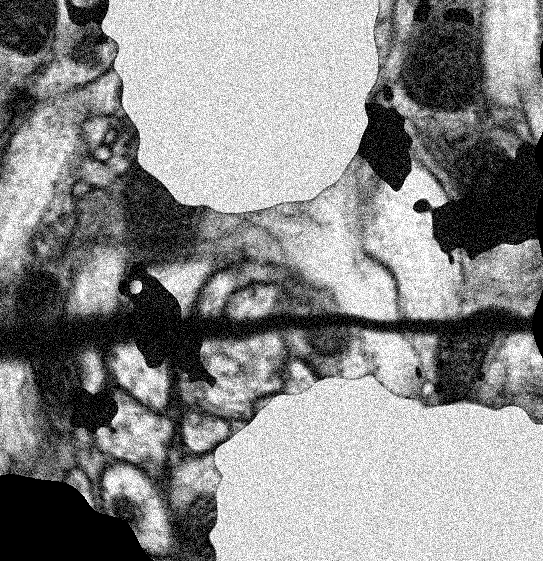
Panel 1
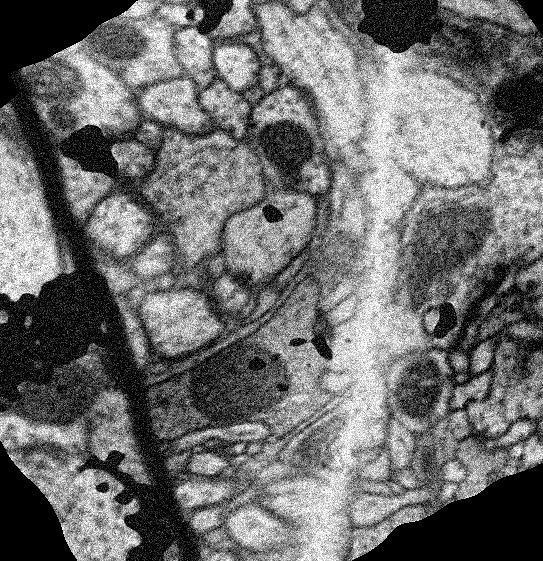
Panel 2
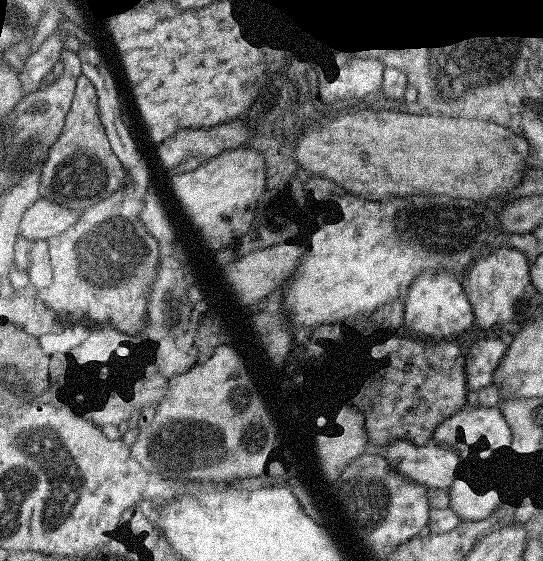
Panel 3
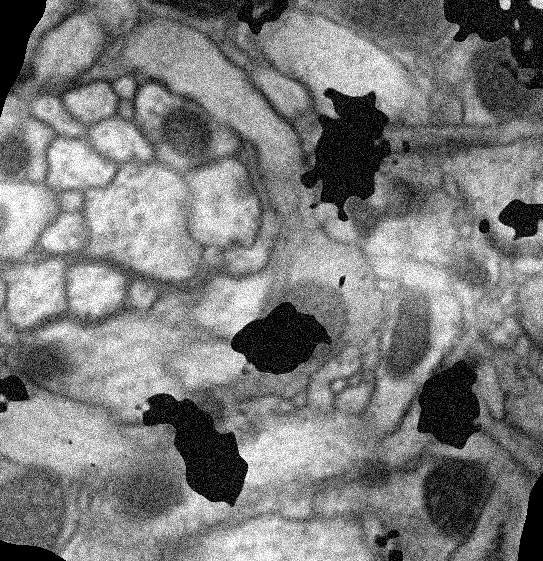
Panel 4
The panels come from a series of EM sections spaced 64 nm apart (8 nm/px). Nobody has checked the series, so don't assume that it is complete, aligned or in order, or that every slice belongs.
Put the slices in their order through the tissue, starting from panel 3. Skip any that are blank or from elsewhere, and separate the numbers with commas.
3, 1, 4, 2

